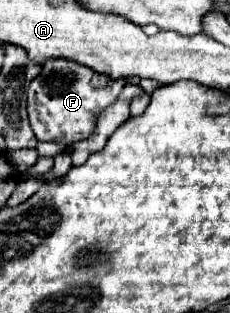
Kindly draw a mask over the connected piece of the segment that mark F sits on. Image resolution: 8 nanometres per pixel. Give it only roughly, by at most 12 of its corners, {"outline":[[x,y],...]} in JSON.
{"outline":[[48,59],[28,87],[36,139],[88,139],[126,79]]}

